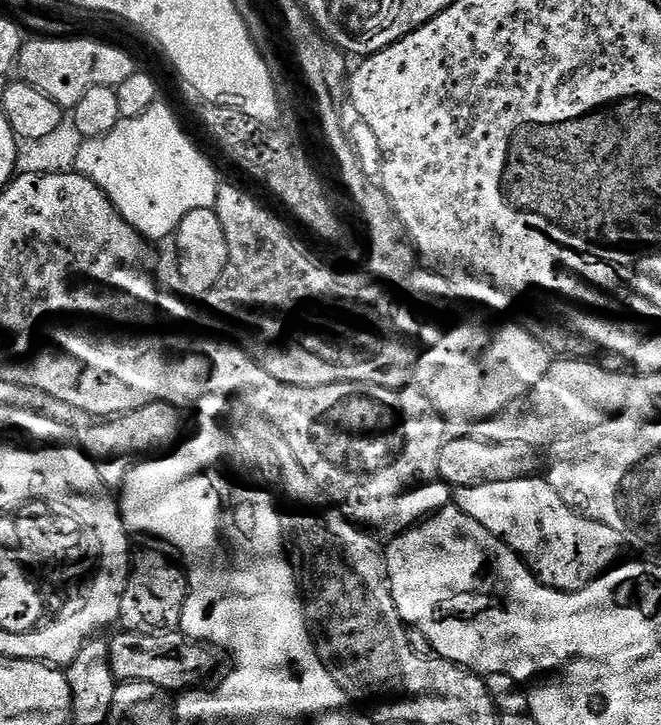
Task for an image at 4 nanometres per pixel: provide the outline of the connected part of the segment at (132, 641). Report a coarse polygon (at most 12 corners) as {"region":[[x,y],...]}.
{"region":[[181,631],[110,640],[117,681],[203,689],[217,653]]}

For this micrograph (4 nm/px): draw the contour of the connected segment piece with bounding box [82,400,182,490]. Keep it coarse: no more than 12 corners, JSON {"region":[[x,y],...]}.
{"region":[[155,400],[93,423],[82,447],[119,489],[181,439],[181,409]]}

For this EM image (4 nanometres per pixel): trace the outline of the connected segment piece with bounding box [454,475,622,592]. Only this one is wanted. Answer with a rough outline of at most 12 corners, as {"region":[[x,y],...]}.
{"region":[[539,475],[457,488],[454,506],[542,584],[581,592],[619,534]]}

